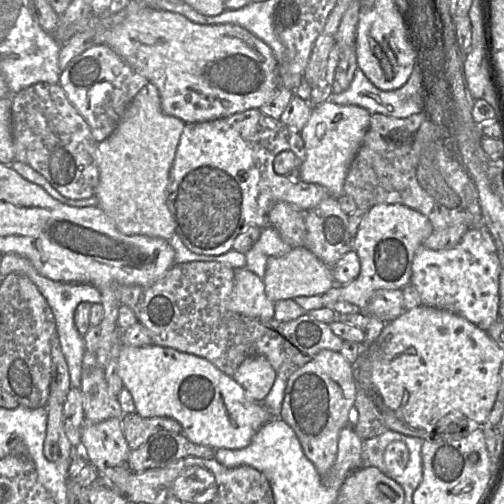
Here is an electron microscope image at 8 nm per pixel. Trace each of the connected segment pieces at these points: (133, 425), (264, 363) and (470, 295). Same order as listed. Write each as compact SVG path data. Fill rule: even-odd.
M136 412L123 414L122 430L130 450L141 447L152 435L159 431L182 434L182 426L170 417L143 418Z
M265 356L247 358L232 378L244 389L246 397L255 402L264 402L276 379L276 372Z
M484 226L470 228L453 248L430 250L422 245L417 249L412 262L411 284L417 289L421 304L444 309L466 318L481 330L487 331L499 314L500 260L494 240Z

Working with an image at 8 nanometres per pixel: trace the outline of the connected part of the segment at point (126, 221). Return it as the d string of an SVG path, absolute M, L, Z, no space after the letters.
M148 83L126 108L113 133L97 145L98 207L125 235L170 240L175 222L167 207L169 172L185 123L163 113L157 87Z

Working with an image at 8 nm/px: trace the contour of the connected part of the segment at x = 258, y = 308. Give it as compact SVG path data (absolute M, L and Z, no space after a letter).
M245 267L234 269L234 286L228 310L259 320L271 320L274 306L265 293L263 279Z

